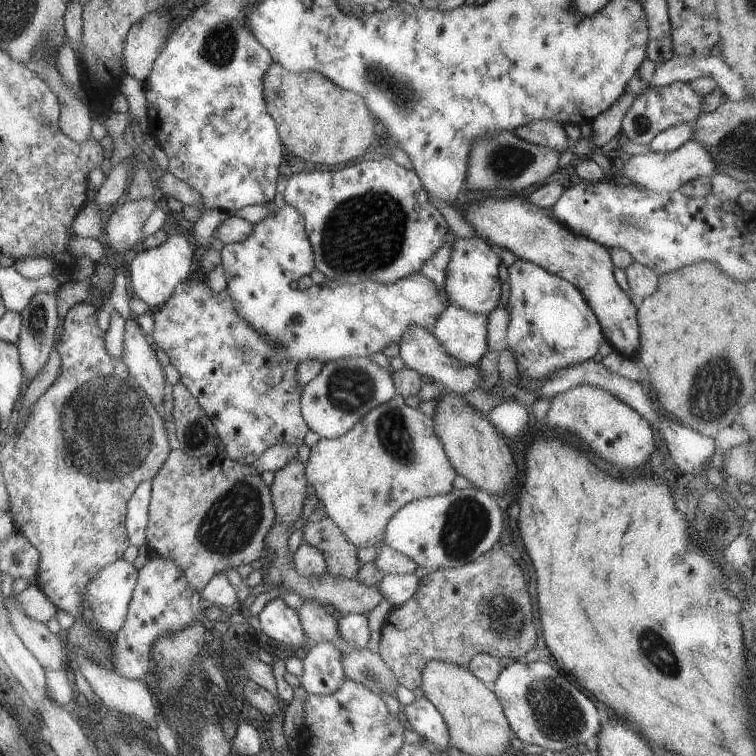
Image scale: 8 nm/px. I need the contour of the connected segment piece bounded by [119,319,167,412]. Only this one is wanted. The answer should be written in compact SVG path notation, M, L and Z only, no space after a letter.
M136 320L125 321L123 331L123 350L121 359L128 368L128 373L150 398L152 405L161 412L166 394L164 372Z

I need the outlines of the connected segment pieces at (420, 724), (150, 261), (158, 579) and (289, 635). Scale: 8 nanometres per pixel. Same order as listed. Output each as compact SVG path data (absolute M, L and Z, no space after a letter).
M424 696L415 698L410 704L401 707L411 730L417 732L421 743L431 742L443 754L448 746L448 728L437 709Z
M182 233L167 236L166 240L149 249L140 250L125 266L128 269L128 290L141 306L154 309L161 306L176 288L177 284L193 275L194 250Z
M150 554L148 562L137 570L137 572L136 583L126 608L123 624L112 636L112 653L109 664L111 664L111 670L122 677L143 681L144 674L149 671L148 657L151 655L150 648L152 647L152 642L165 635L175 634L177 631L188 627L192 621L196 620L199 609L203 605L198 592L194 591L187 584L186 578L179 570L179 567L175 566L174 562Z
M279 596L269 600L257 616L260 630L285 647L285 653L292 654L306 643L306 636L296 610L289 608Z

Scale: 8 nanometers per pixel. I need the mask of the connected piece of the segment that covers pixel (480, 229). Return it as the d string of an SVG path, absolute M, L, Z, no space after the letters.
M515 195L504 199L487 197L471 202L462 218L487 244L506 248L518 259L532 262L570 282L597 317L604 340L613 350L634 360L639 342L636 306L626 288L615 280L615 266L606 247L571 232L555 220L551 209L539 208L526 198Z

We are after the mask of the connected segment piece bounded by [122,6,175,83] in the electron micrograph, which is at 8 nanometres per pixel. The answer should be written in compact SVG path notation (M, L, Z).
M162 7L134 22L124 40L122 68L125 74L141 83L147 78L154 60L166 43L169 26L175 24Z

